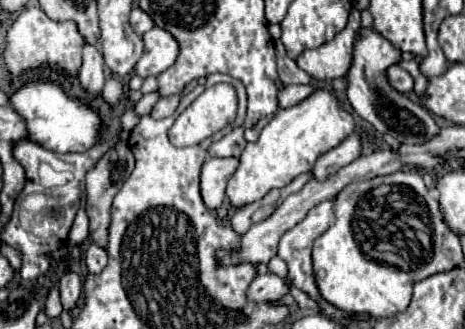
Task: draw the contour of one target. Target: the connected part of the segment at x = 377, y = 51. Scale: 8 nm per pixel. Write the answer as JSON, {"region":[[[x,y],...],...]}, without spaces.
{"region":[[[361,27],[353,43],[353,59],[347,71],[347,99],[353,111],[365,121],[369,121],[379,133],[389,133],[399,143],[419,145],[435,137],[439,133],[439,127],[433,115],[425,107],[421,107],[419,101],[415,101],[413,97],[405,97],[403,93],[391,87],[387,79],[387,69],[391,65],[397,65],[401,61],[401,55],[403,53],[395,49],[381,33],[377,33],[375,29]]]}

